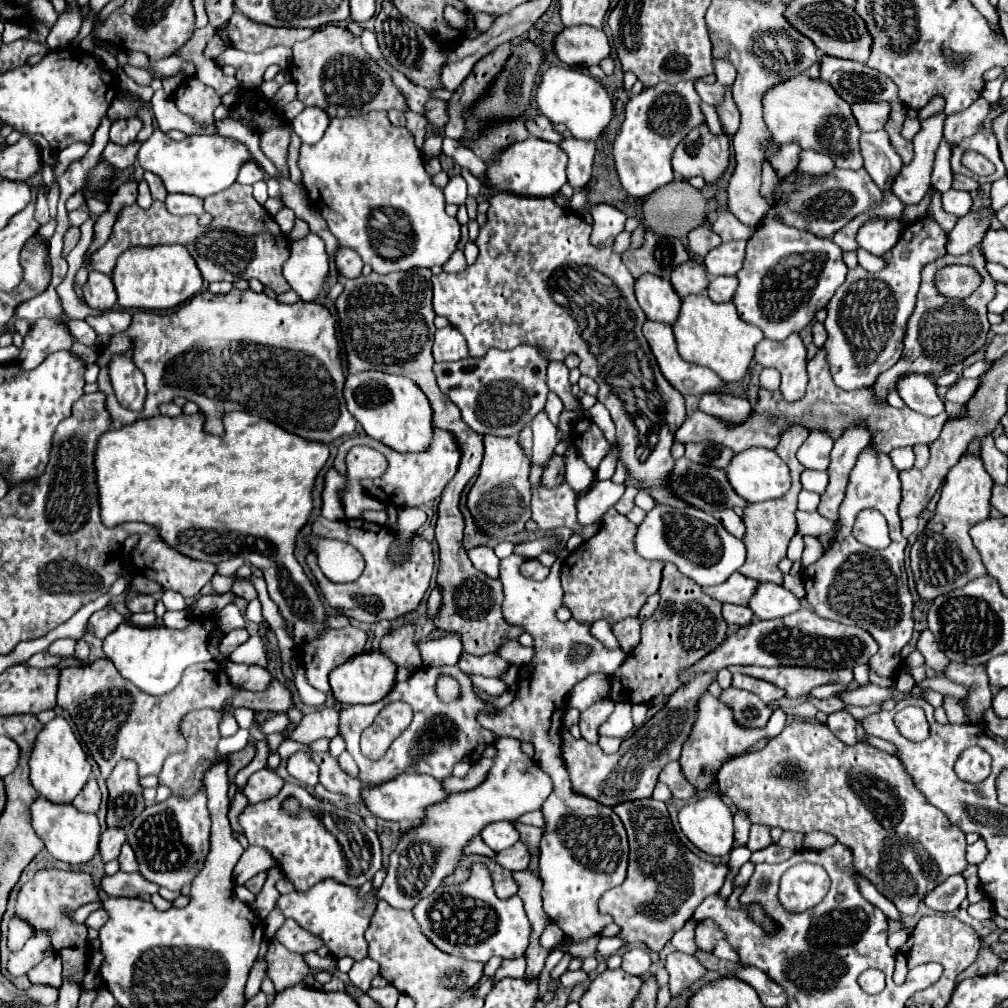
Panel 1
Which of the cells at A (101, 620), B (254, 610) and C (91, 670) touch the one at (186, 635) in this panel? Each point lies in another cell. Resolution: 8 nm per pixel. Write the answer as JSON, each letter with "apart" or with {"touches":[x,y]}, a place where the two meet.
{"A":{"touches":[114,630]},"B":"apart","C":{"touches":[142,689]}}

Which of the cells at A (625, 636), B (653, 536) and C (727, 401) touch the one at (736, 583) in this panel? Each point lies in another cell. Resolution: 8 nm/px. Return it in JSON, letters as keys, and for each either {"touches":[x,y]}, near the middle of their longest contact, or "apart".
{"A":"apart","B":{"touches":[720,583]},"C":"apart"}

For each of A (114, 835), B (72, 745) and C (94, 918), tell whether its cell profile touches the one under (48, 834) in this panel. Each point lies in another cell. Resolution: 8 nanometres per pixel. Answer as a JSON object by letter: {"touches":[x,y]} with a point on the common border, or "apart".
{"A":{"touches":[98,843]},"B":{"touches":[54,801]},"C":"apart"}

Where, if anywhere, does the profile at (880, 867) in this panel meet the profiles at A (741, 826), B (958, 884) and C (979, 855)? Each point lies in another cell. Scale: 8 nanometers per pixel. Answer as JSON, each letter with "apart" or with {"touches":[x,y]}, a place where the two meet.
{"A":{"touches":[745,817]},"B":{"touches":[940,883]},"C":{"touches":[965,855]}}

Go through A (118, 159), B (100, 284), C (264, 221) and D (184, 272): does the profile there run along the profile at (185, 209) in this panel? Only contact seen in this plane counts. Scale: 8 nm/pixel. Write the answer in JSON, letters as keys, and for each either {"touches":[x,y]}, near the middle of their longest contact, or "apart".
{"A":"apart","B":"apart","C":{"touches":[175,214]},"D":"apart"}

